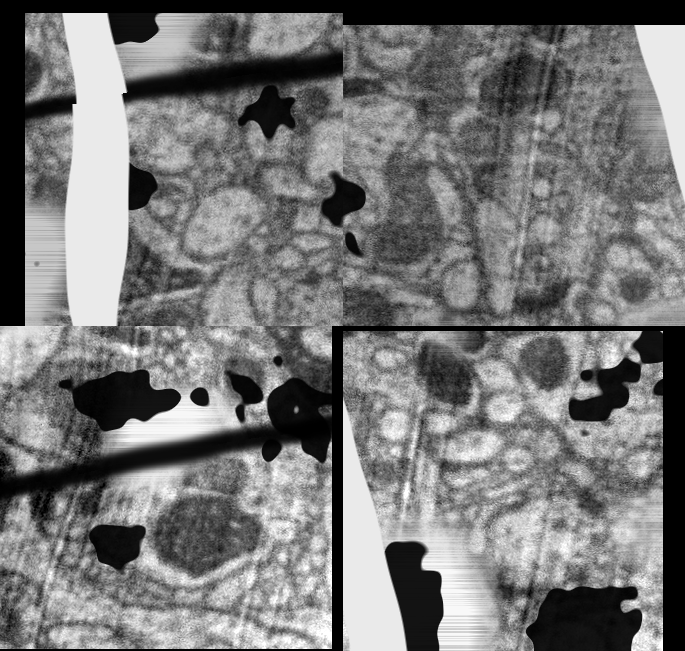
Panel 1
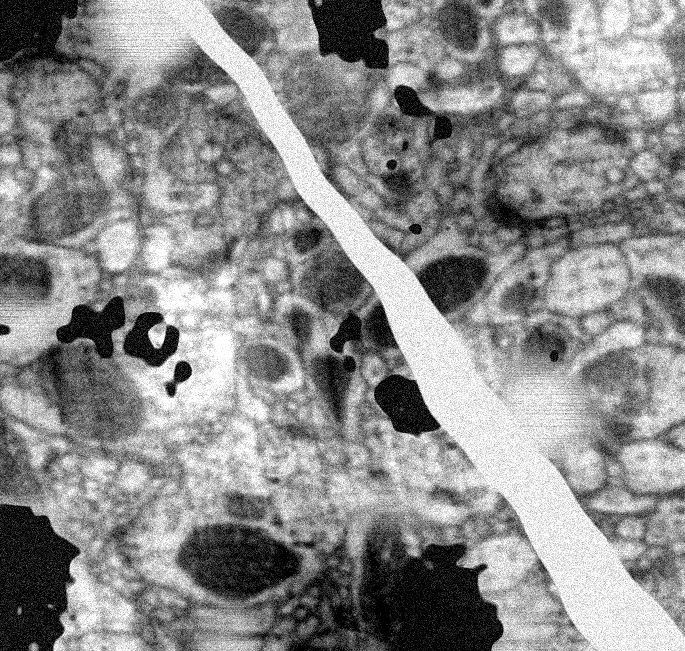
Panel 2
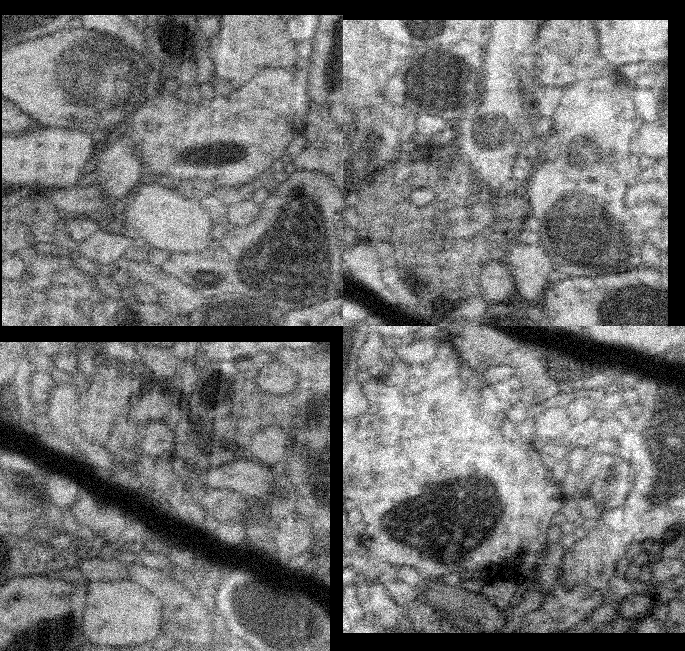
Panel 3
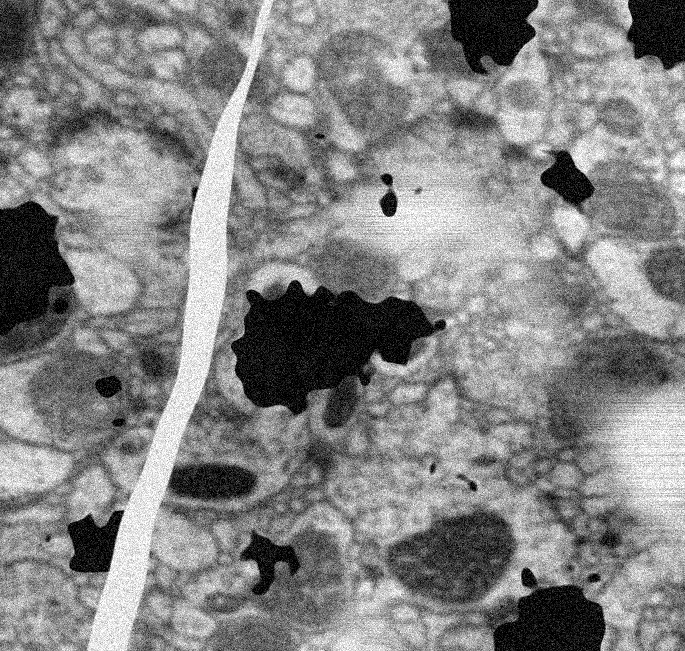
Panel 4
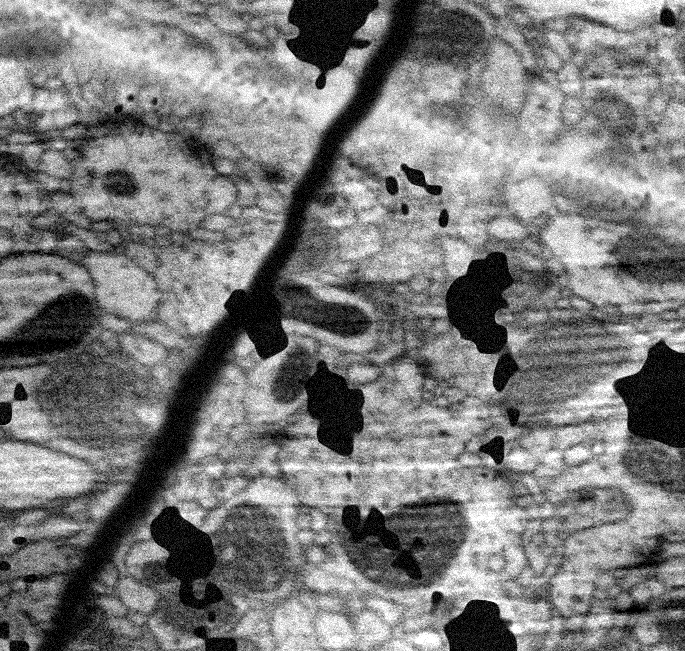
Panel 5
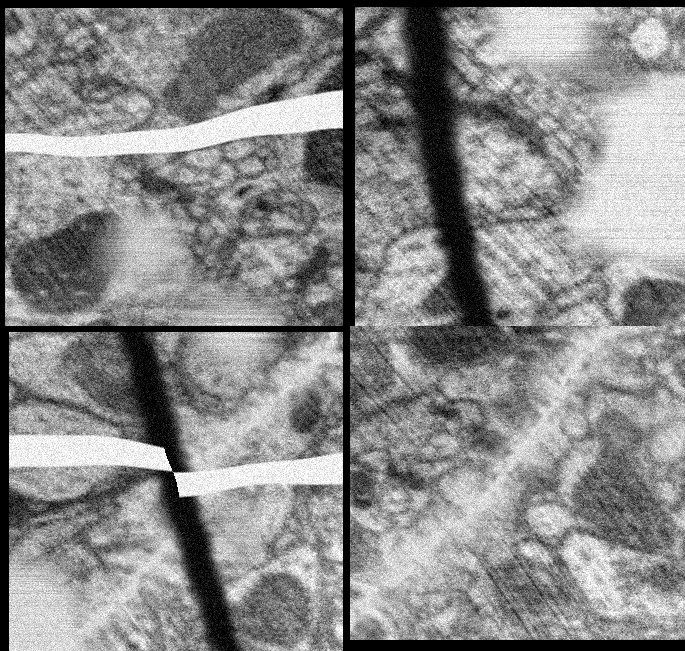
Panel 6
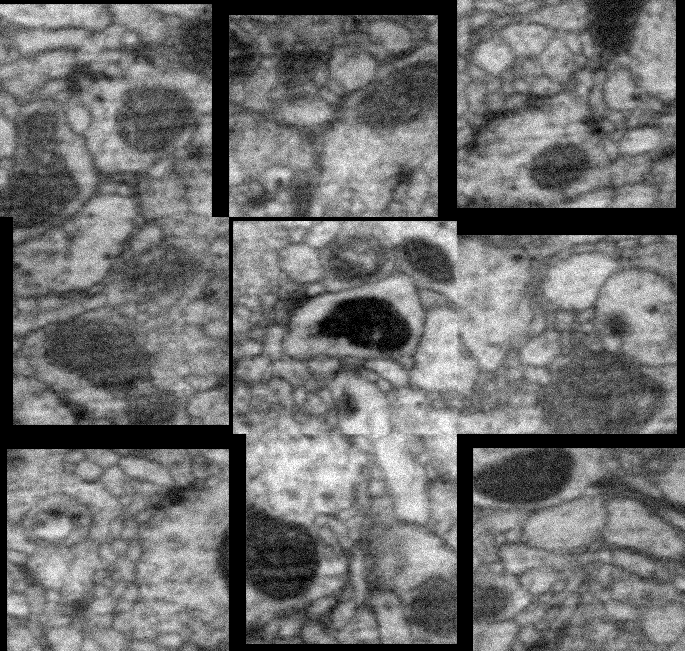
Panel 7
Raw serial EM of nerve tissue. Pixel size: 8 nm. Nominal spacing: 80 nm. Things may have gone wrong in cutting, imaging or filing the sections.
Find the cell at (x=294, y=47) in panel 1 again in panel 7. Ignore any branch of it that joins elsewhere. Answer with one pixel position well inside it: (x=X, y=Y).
(x=573, y=284)

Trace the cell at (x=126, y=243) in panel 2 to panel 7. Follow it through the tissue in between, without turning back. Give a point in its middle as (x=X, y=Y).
(x=111, y=209)

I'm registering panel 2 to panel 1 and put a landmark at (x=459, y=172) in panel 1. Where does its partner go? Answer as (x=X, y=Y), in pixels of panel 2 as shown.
(x=129, y=143)

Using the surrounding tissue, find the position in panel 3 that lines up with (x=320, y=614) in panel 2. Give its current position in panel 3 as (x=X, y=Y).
(x=362, y=577)

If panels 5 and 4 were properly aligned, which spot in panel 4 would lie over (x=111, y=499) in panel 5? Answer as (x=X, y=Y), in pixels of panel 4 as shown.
(x=79, y=482)

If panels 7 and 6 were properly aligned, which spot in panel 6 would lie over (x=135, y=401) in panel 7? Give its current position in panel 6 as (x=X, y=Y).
(x=206, y=90)

